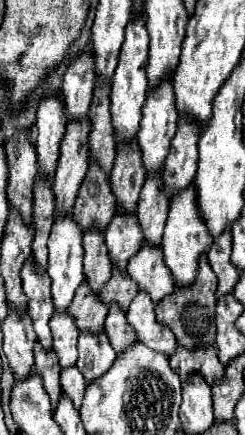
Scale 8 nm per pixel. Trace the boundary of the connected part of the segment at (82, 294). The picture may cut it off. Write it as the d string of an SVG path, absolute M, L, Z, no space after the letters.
M83 283L79 287L79 291L75 293L67 313L71 313L77 329L81 331L89 331L89 333L101 333L103 331L103 323L107 317L107 305L103 305L99 301L99 297L87 287L87 283Z

